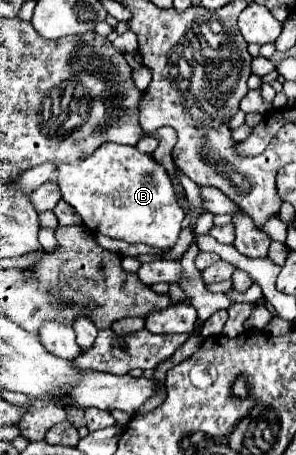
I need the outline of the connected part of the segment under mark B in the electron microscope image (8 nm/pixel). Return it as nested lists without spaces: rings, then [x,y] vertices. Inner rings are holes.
[[[103,144],[97,148],[93,156],[83,160],[81,164],[61,164],[59,166],[59,188],[63,194],[63,200],[75,208],[75,212],[83,218],[83,224],[91,232],[101,232],[111,238],[119,238],[131,244],[147,244],[153,248],[173,248],[179,240],[181,222],[185,218],[183,210],[177,204],[173,182],[155,160],[155,156],[141,152],[137,146],[123,146],[123,144]]]

